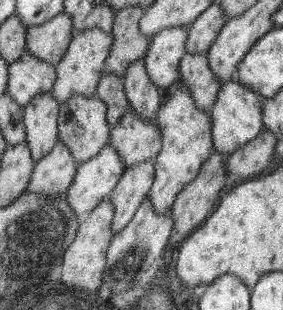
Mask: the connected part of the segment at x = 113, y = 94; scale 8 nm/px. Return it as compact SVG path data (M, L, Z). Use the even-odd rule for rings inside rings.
M106 72L100 80L98 92L95 94L110 107L107 112L108 120L114 128L122 116L130 109L130 102L124 89L125 79L111 72Z

